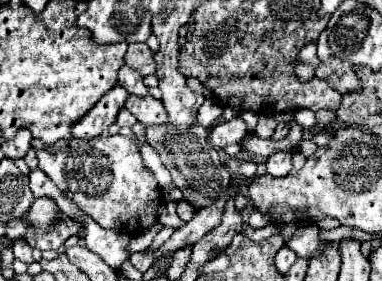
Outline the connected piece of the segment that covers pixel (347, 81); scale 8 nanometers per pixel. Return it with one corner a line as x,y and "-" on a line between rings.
323,31
319,35
319,65
315,70
315,75
325,80
330,87
338,91
341,95
356,91
360,87
360,81
353,71
353,66
343,61
329,49
329,31

